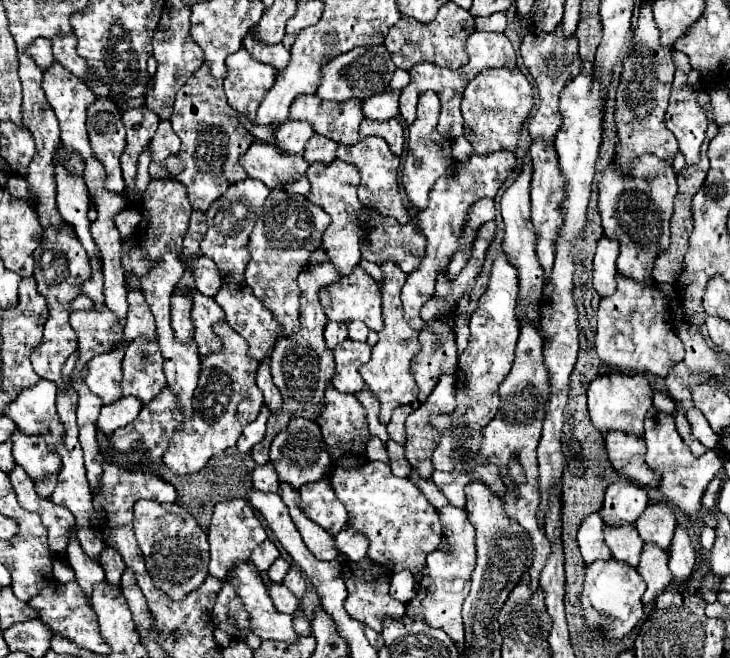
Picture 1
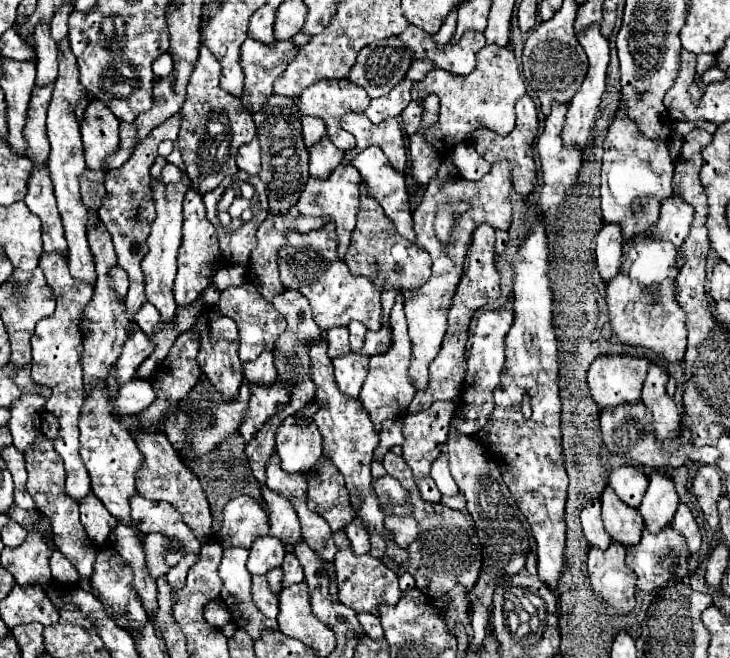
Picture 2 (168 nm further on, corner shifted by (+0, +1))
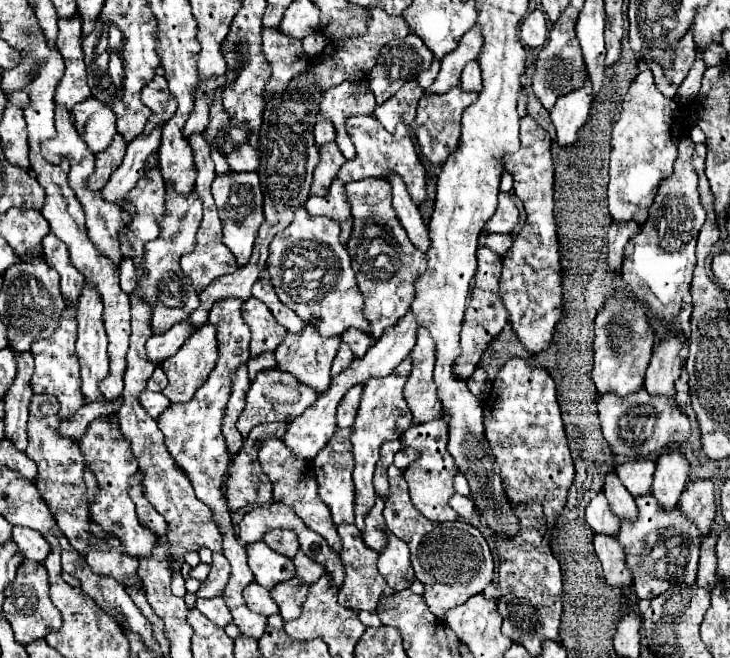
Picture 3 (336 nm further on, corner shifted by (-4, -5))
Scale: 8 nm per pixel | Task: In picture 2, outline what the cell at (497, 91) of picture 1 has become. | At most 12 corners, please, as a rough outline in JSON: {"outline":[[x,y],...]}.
{"outline":[[530,95],[516,101],[516,127],[498,135],[478,127],[470,141],[488,161],[510,161],[514,189],[536,187],[532,143],[538,113]]}

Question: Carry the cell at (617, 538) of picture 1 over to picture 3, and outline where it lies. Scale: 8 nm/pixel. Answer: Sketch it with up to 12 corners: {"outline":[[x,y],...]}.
{"outline":[[614,471],[606,475],[604,495],[620,519],[638,517],[634,497]]}

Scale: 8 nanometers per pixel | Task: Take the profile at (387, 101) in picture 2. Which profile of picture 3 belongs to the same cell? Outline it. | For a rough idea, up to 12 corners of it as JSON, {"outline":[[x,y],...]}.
{"outline":[[416,81],[402,85],[374,117],[390,133],[414,121],[424,95]]}

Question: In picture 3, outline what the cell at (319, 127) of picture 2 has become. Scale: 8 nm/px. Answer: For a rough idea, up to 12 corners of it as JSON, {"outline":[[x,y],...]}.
{"outline":[[318,119],[314,137],[318,147],[334,141],[334,123]]}

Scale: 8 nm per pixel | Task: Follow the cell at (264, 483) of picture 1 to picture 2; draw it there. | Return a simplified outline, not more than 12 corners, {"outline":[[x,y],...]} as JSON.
{"outline":[[268,485],[260,491],[270,535],[290,545],[300,541],[300,523],[290,501]]}

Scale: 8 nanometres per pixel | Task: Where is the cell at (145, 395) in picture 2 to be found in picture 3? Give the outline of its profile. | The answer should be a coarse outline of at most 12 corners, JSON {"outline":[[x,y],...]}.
{"outline":[[144,391],[140,403],[152,419],[170,407],[162,393]]}

